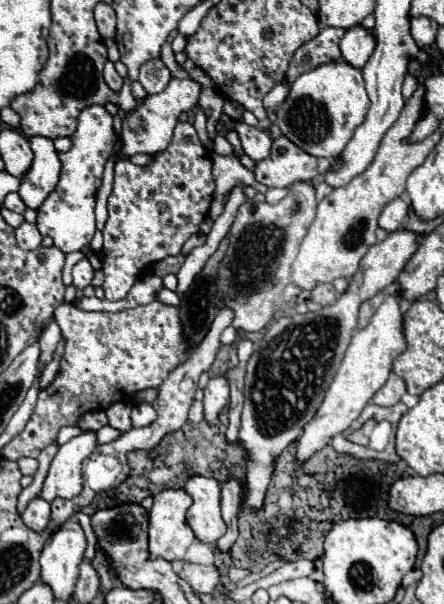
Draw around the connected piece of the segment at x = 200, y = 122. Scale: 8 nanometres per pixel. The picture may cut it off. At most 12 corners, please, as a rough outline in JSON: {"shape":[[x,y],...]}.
{"shape":[[201,109],[195,115],[195,129],[201,143],[207,147],[207,117]]}

